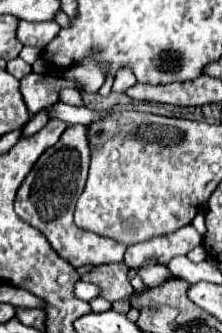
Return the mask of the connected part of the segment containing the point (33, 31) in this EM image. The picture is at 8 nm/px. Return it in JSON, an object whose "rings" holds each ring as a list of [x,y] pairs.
{"rings":[[[20,21],[16,35],[18,35],[18,41],[22,45],[44,49],[52,41],[52,37],[56,35],[56,31],[60,31],[60,25],[54,23],[54,21],[44,21],[44,23]]]}

